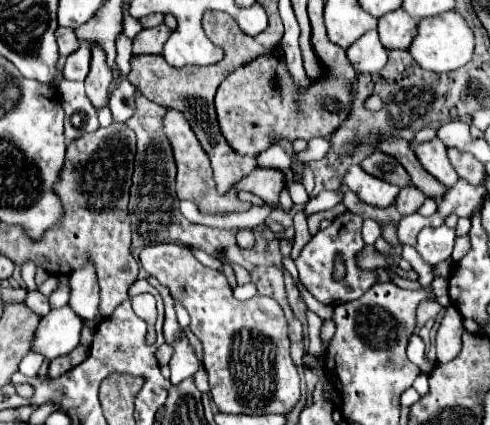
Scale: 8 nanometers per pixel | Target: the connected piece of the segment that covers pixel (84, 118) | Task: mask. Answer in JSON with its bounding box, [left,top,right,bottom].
[59,80,99,142]

